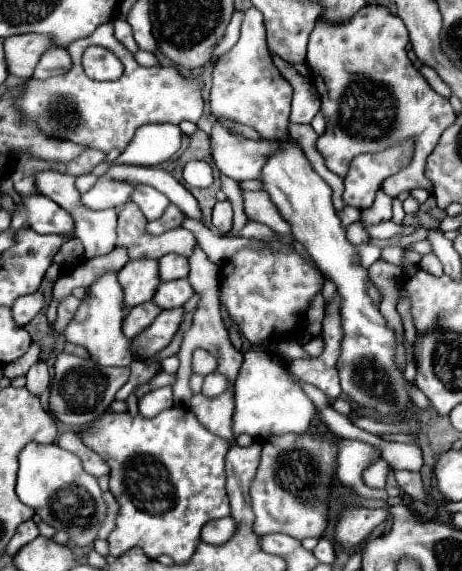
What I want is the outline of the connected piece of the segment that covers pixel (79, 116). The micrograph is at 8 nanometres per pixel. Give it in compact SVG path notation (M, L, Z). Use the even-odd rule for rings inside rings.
M114 23L100 25L90 37L78 39L68 45L72 55L72 69L68 75L56 79L36 81L30 79L16 107L36 119L38 127L46 135L64 137L74 143L84 143L92 149L108 153L110 149L124 151L132 141L134 131L146 123L198 123L204 109L204 79L198 75L184 75L176 67L142 67L136 63L134 55L114 37ZM82 45L104 45L114 51L124 65L124 73L118 81L92 81L84 75L80 59Z

